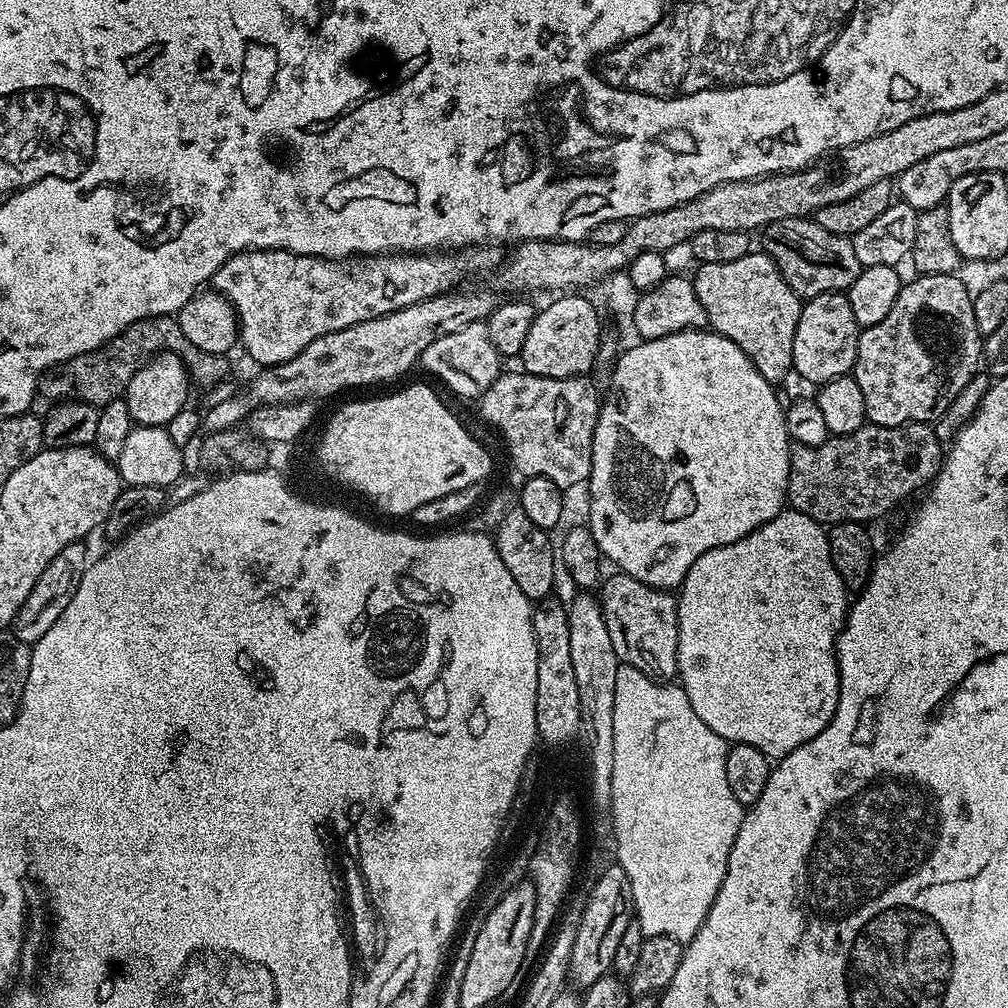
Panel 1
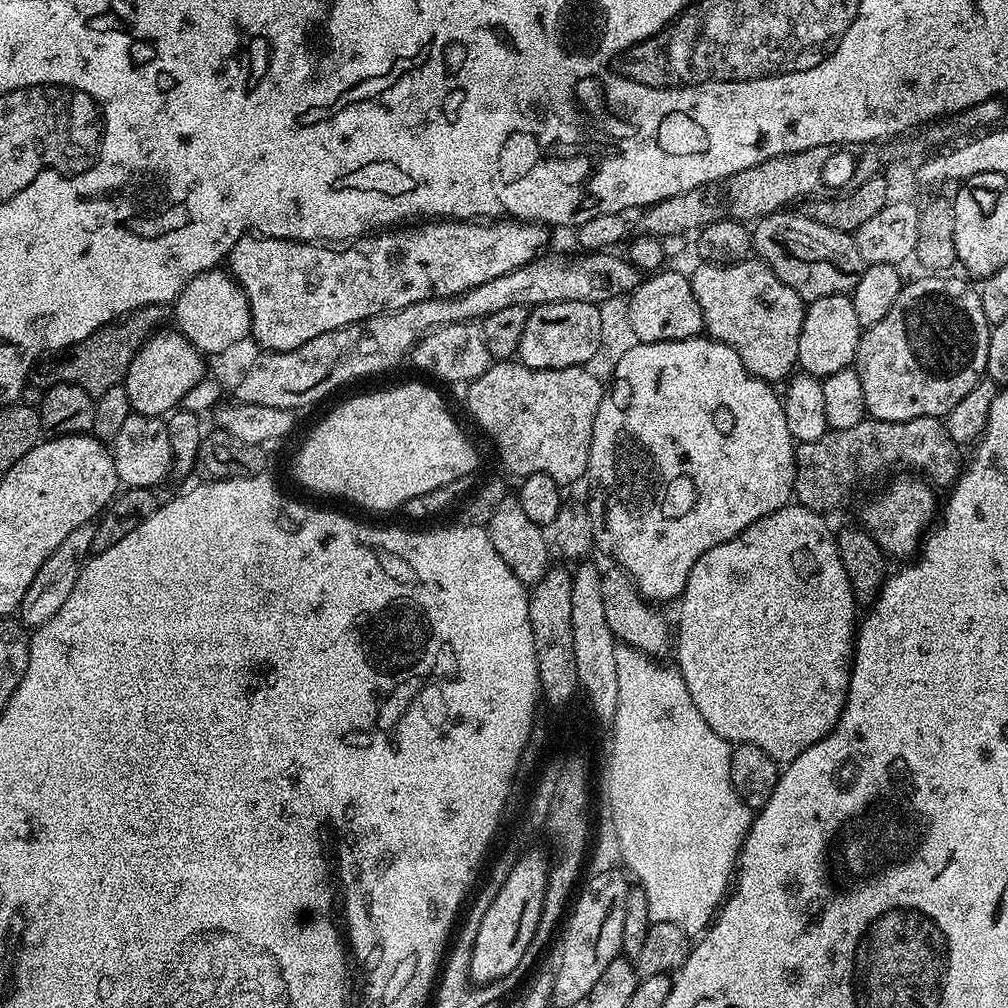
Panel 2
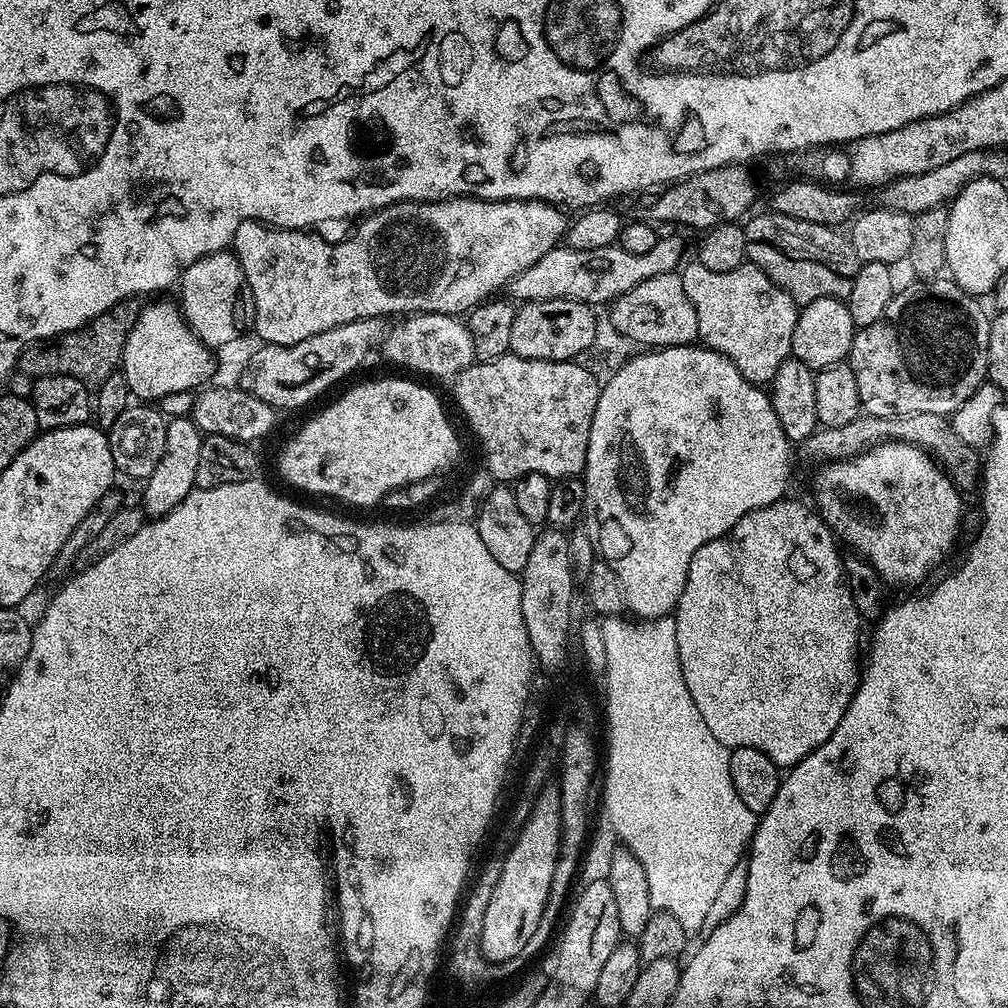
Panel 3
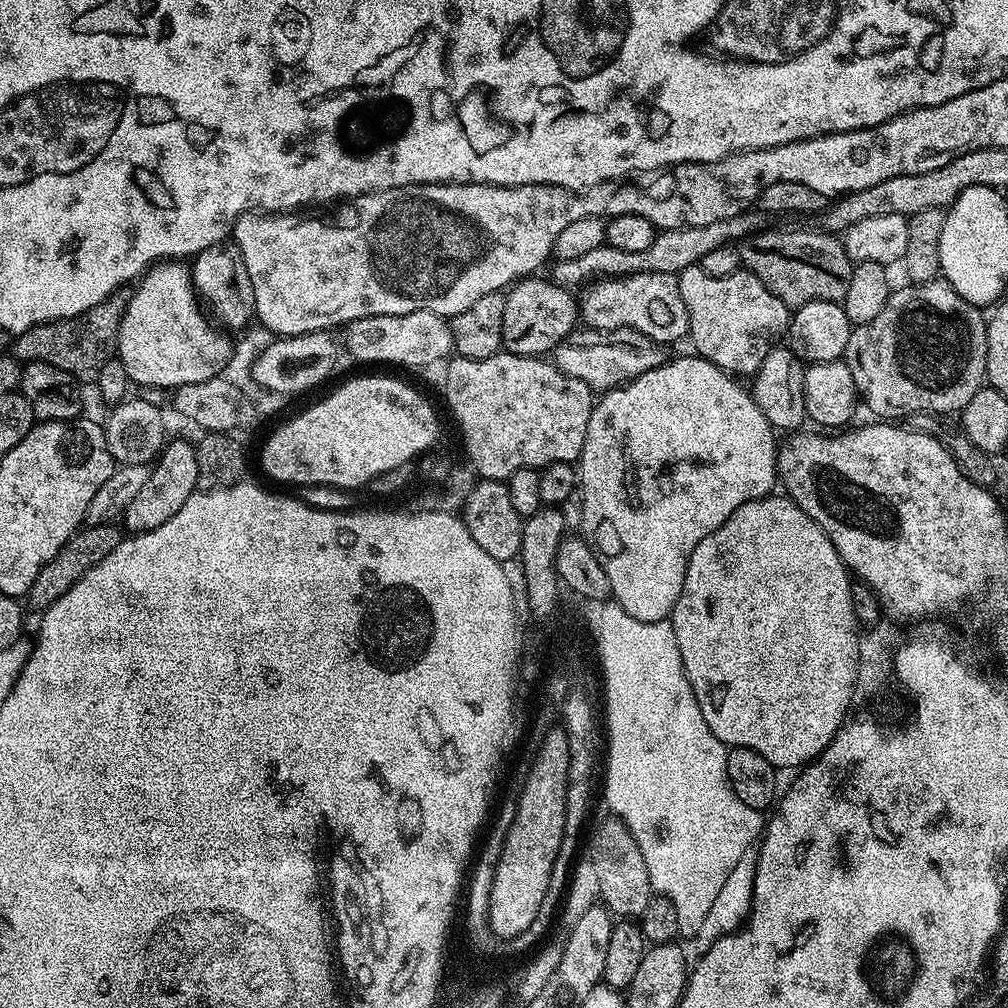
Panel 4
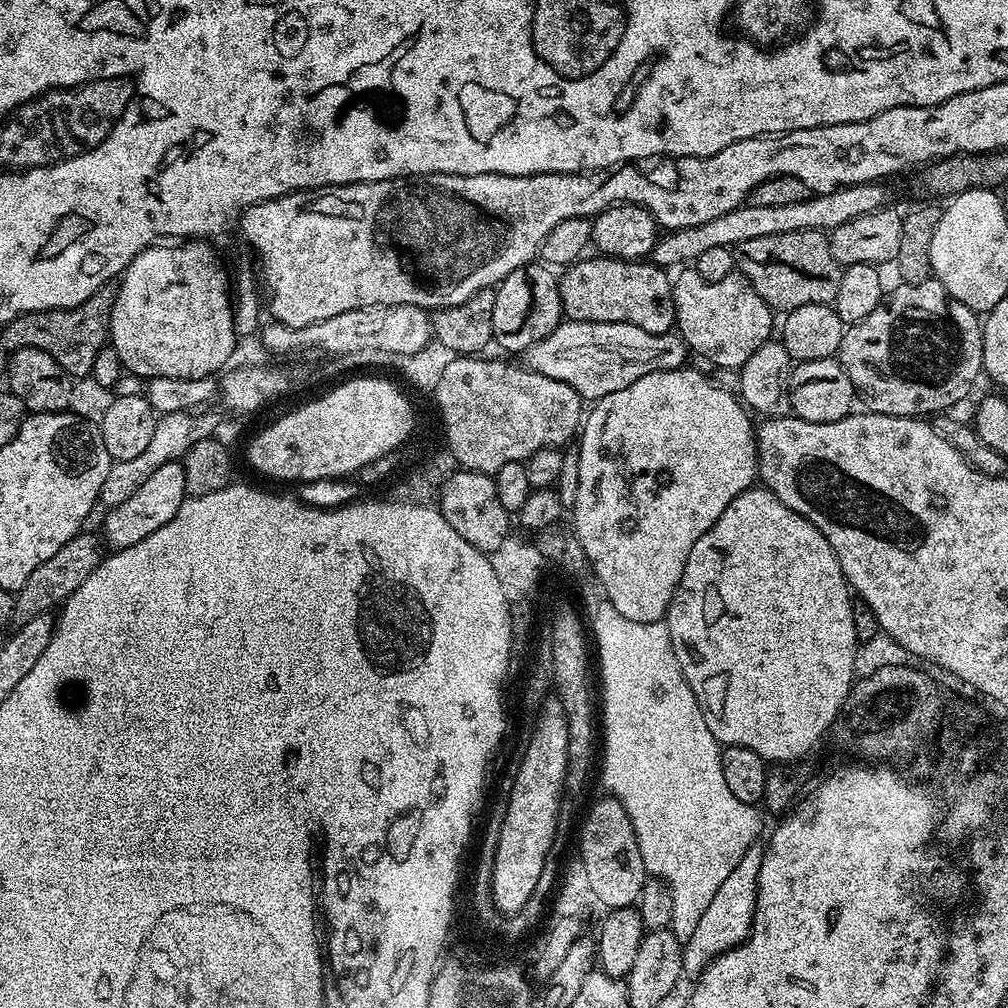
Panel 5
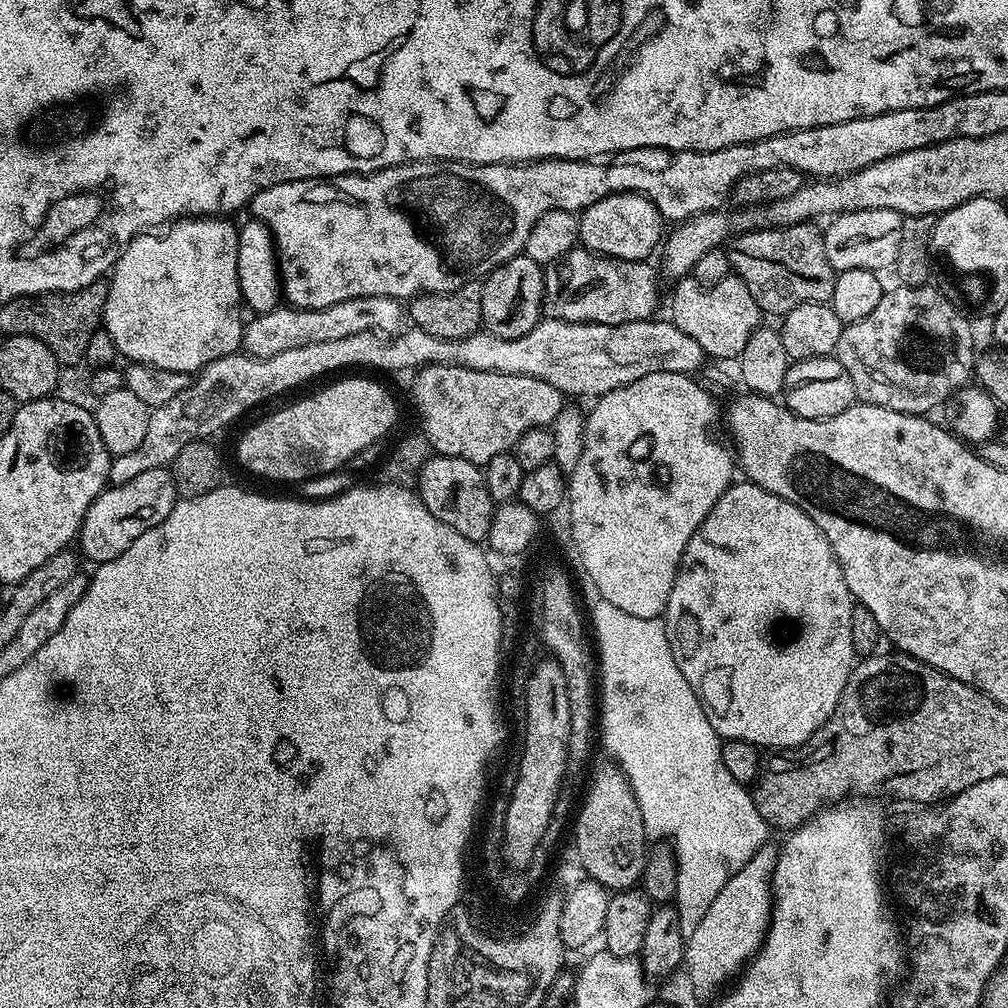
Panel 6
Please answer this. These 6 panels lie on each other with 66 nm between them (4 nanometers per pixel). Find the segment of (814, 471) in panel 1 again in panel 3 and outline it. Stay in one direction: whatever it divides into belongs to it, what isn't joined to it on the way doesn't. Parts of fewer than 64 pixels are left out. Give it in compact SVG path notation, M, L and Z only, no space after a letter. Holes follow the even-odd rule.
M861 414L854 422L846 422L846 426L837 428L821 427L798 444L798 452L808 460L815 462L831 462L848 460L867 448L882 444L886 440L901 440L907 444L918 446L927 452L950 477L952 483L961 490L975 489L982 480L982 456L979 451L954 434L949 417L938 414L898 414L897 416L869 416Z

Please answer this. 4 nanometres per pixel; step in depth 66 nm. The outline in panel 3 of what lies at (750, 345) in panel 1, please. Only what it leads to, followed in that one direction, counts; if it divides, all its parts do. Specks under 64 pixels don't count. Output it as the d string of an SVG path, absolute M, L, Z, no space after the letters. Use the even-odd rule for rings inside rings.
M751 262L725 272L691 263L683 265L680 277L682 286L686 286L686 298L694 305L694 314L698 314L699 343L726 357L751 384L771 385L784 360L792 356L796 301Z

